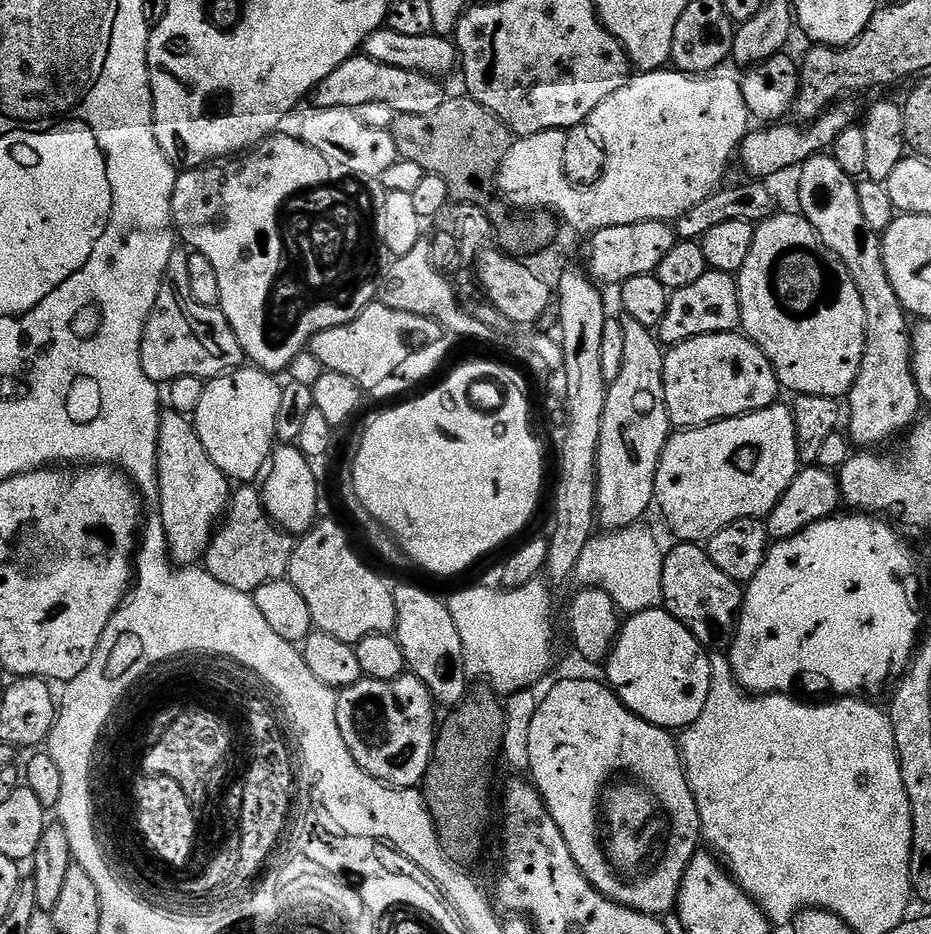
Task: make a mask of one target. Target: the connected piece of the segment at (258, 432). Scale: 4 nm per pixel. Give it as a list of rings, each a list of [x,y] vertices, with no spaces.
[[[241,366],[205,383],[202,402],[194,413],[194,423],[206,454],[232,482],[252,482],[265,471],[273,453],[276,438],[276,415],[282,384],[273,373],[255,366]]]

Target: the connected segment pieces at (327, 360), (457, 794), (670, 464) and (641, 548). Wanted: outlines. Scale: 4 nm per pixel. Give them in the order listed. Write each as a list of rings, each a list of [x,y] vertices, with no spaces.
[[[373,302],[349,324],[319,332],[312,339],[310,351],[314,354],[314,358],[318,358],[318,362],[322,362],[327,371],[346,374],[346,378],[354,378],[361,393],[381,392],[382,395],[388,396],[391,392],[404,392],[407,388],[422,383],[447,358],[452,343],[454,340],[450,333],[432,317],[394,310],[385,304]]]
[[[476,682],[447,715],[436,733],[436,745],[422,781],[422,791],[446,858],[451,864],[469,866],[484,848],[484,831],[492,812],[492,771],[496,768],[496,759],[501,759],[506,730],[504,700],[489,684]]]
[[[777,402],[769,408],[749,412],[747,416],[731,416],[728,420],[716,420],[712,424],[703,424],[700,428],[685,428],[673,431],[662,450],[662,458],[658,462],[654,504],[657,509],[660,507],[660,512],[664,515],[669,530],[676,535],[675,539],[677,541],[700,544],[711,540],[714,534],[718,534],[723,528],[733,524],[735,520],[754,520],[768,517],[774,510],[774,506],[778,506],[782,494],[786,494],[790,482],[794,482],[794,478],[799,474],[801,467],[800,455],[798,454],[798,438],[794,430],[794,414],[787,403]]]
[[[645,526],[623,528],[620,532],[604,532],[593,535],[578,558],[574,576],[581,585],[601,588],[614,598],[621,613],[631,614],[660,608],[664,603],[662,594],[662,566],[665,549],[660,548],[656,536]]]

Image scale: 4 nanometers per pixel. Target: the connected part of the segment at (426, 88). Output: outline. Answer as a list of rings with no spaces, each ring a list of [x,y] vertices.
[[[357,54],[351,56],[334,74],[330,74],[314,90],[315,107],[350,108],[366,106],[368,102],[380,102],[390,106],[398,114],[431,114],[442,106],[446,93],[440,89],[439,79],[423,76],[417,72],[398,70],[394,66],[382,66],[369,56]]]

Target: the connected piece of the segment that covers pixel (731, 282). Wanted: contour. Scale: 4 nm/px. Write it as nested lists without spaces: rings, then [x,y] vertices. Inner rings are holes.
[[[709,270],[691,286],[671,293],[668,297],[666,318],[662,318],[658,329],[661,345],[681,344],[690,338],[709,336],[719,332],[734,332],[740,328],[740,290],[738,280],[731,272]]]

